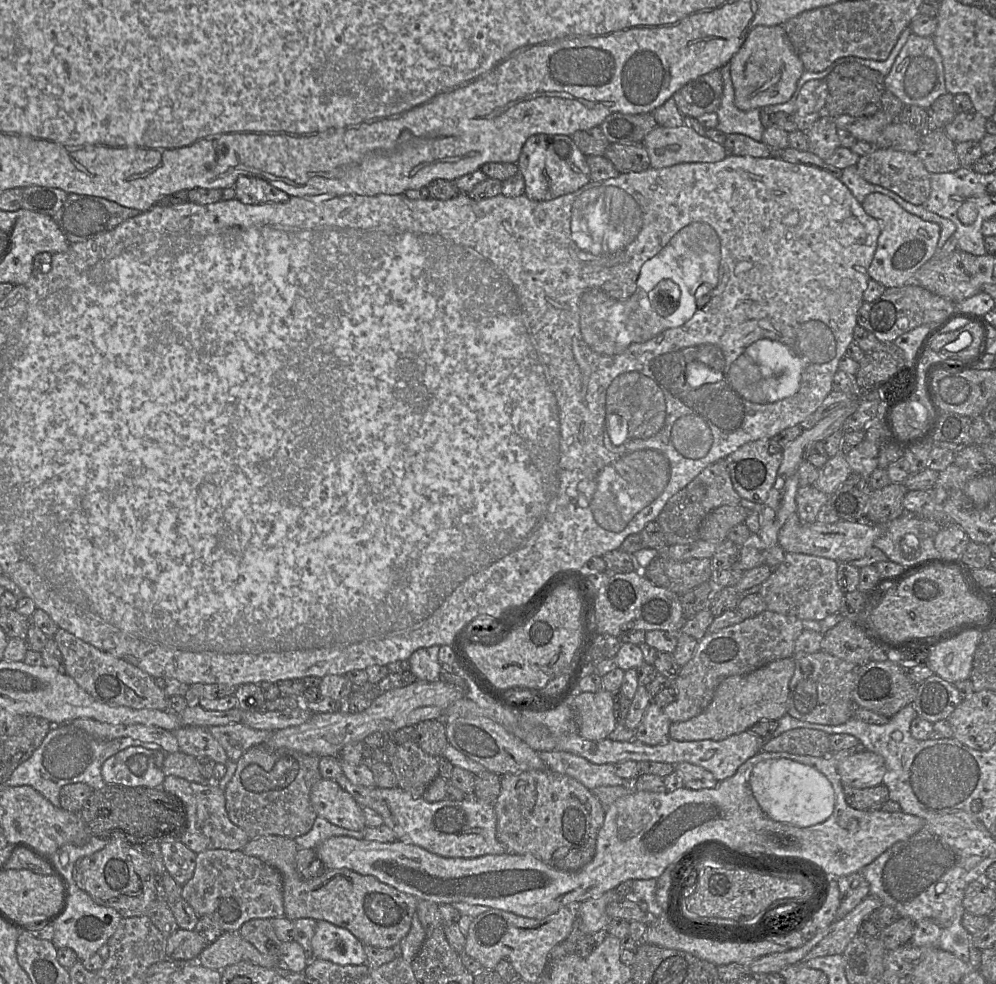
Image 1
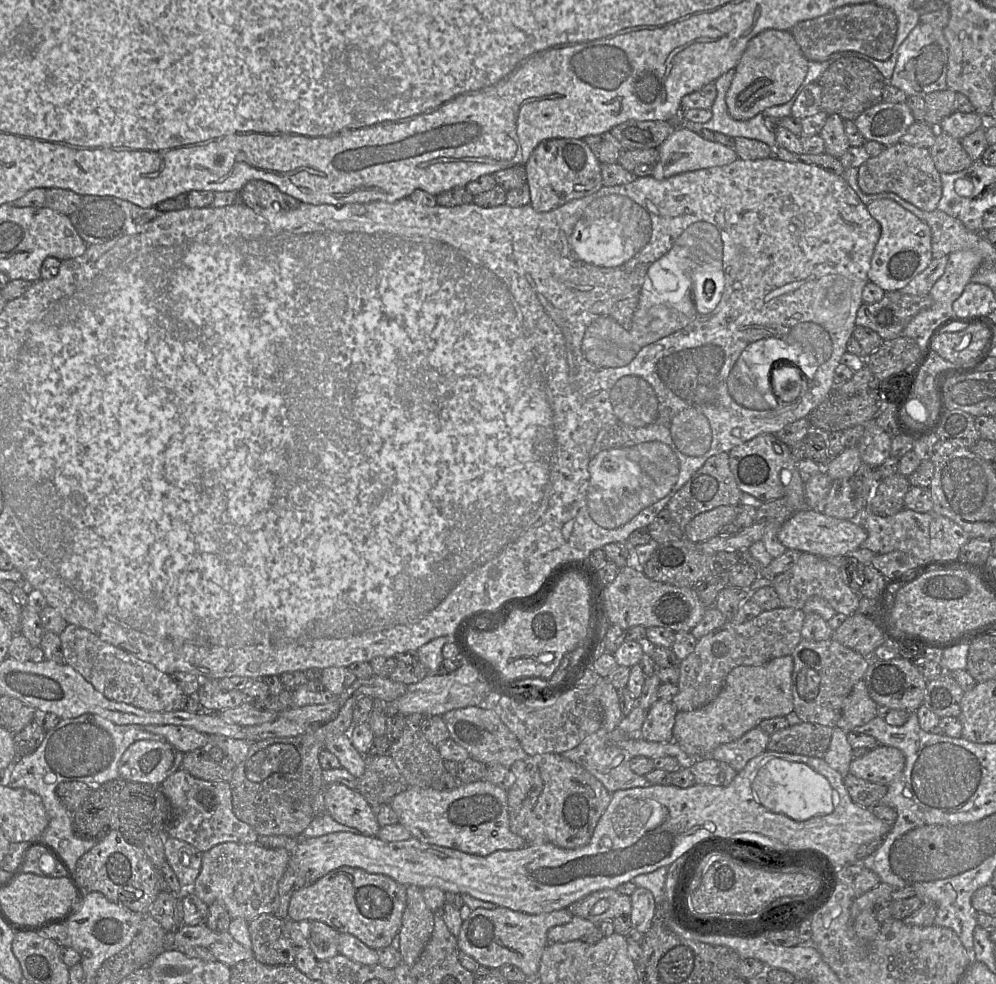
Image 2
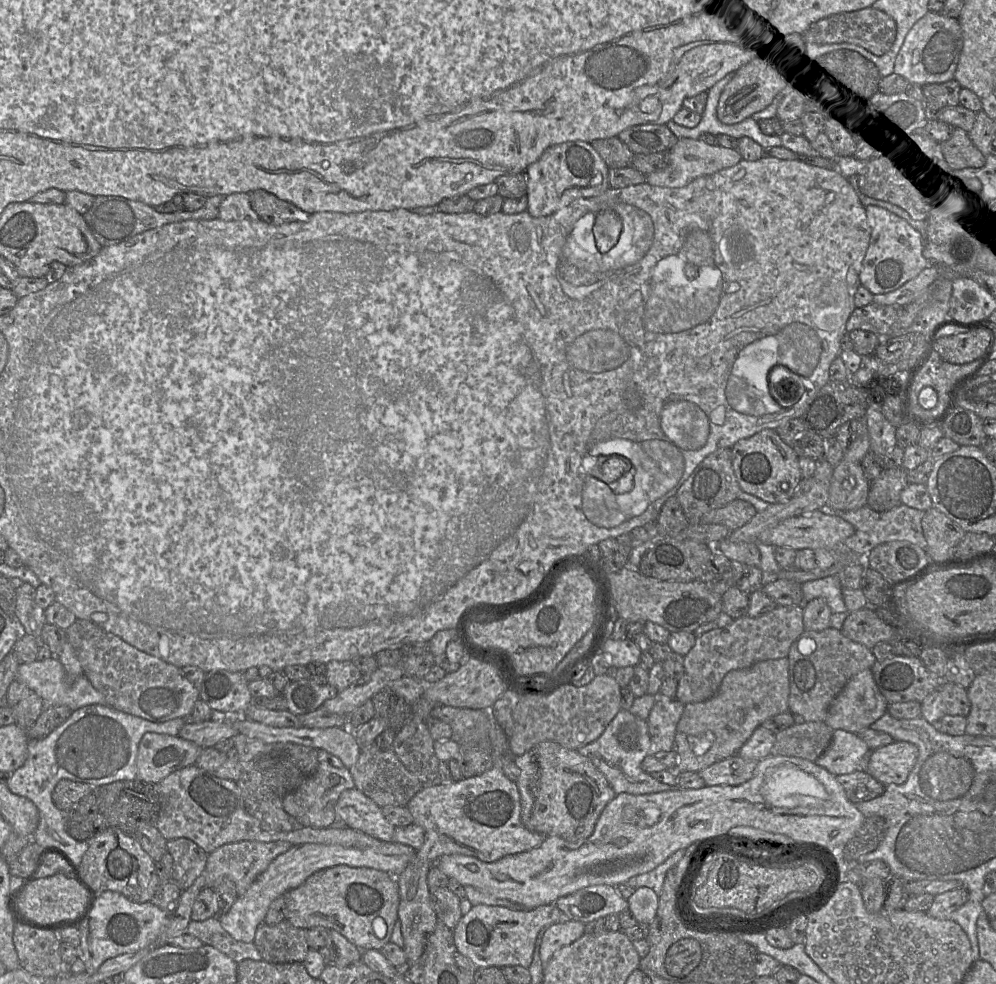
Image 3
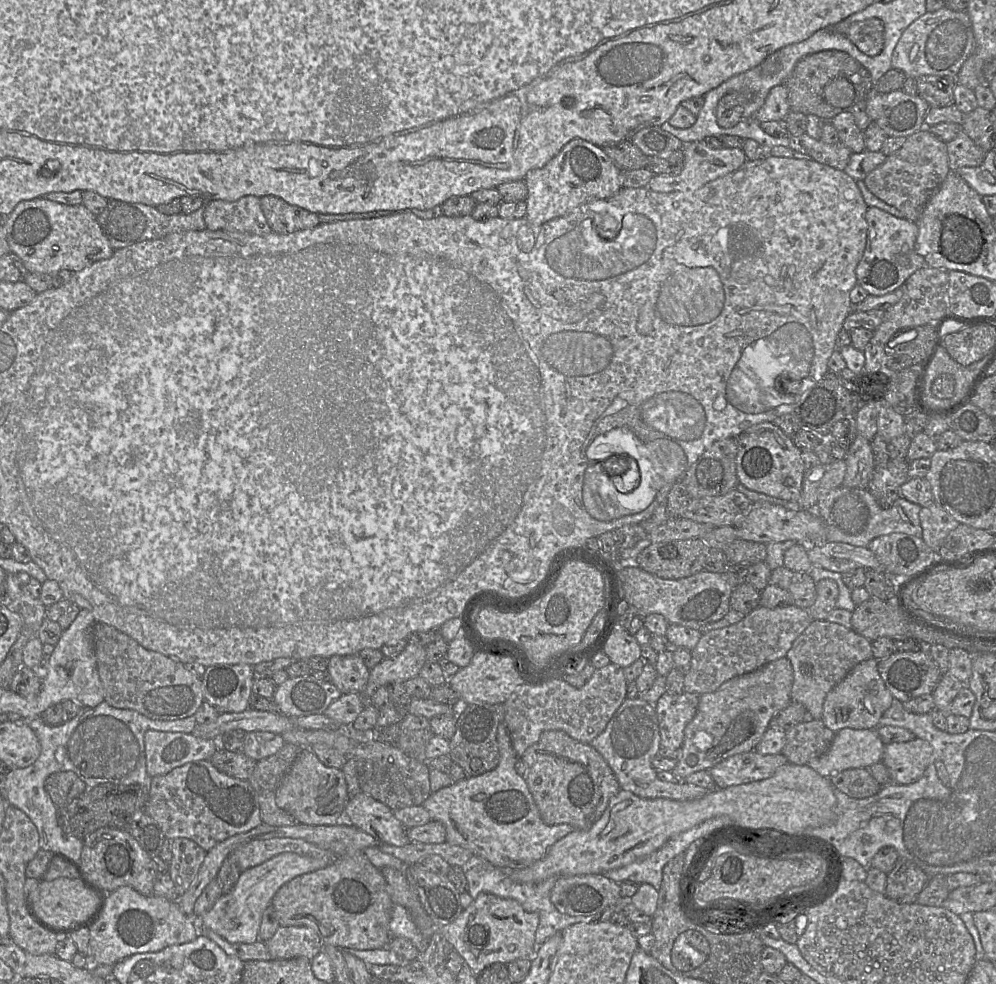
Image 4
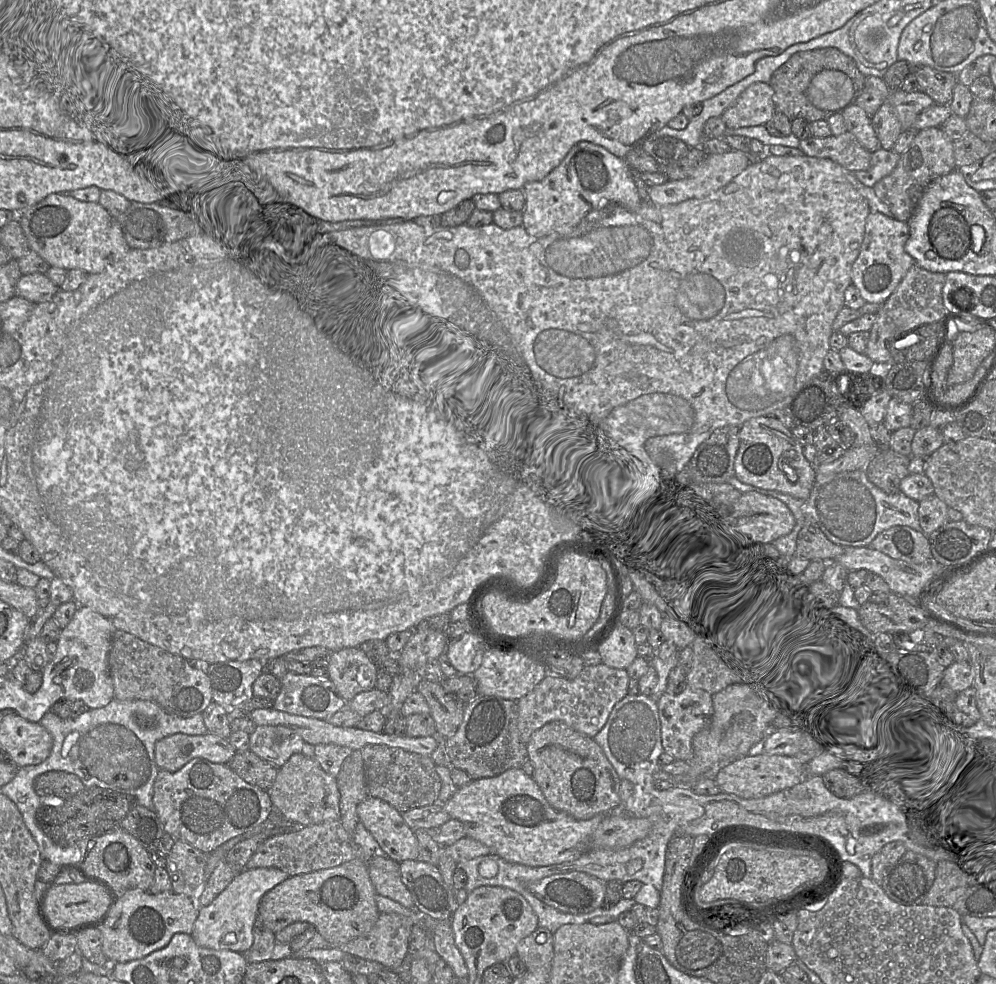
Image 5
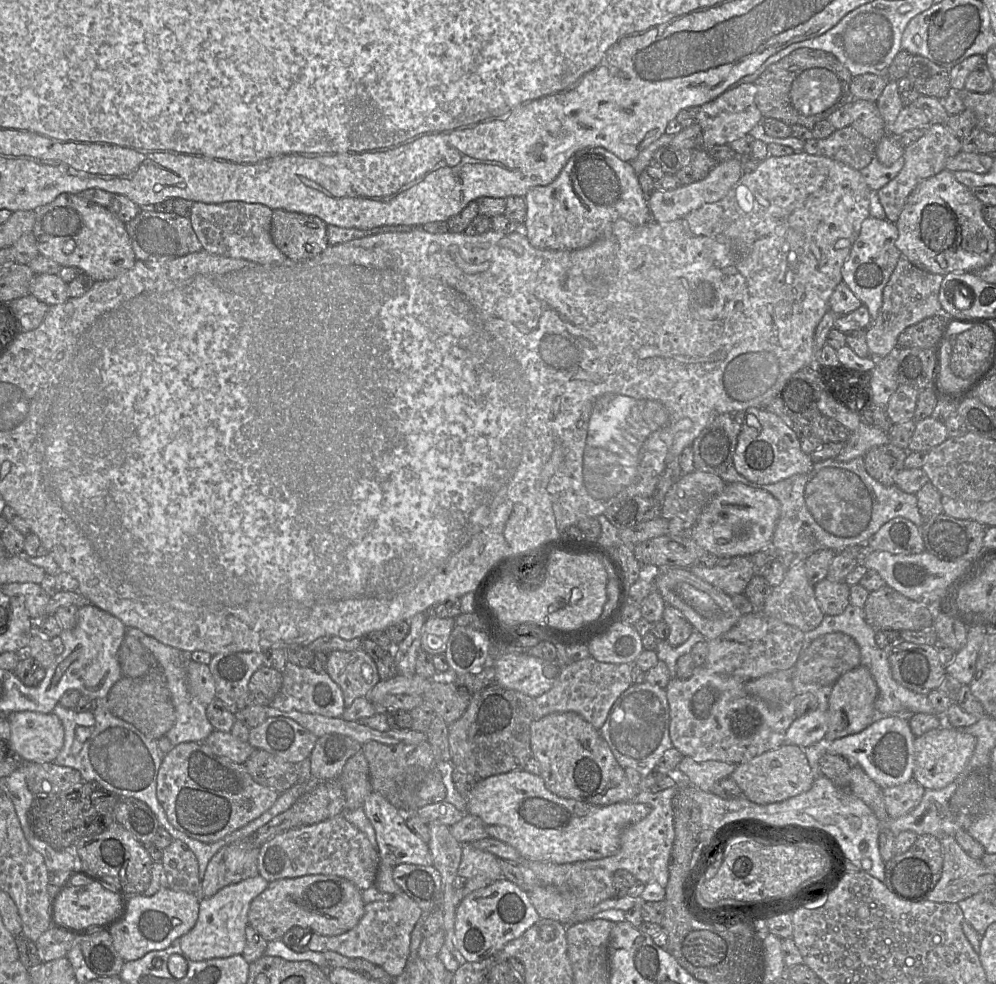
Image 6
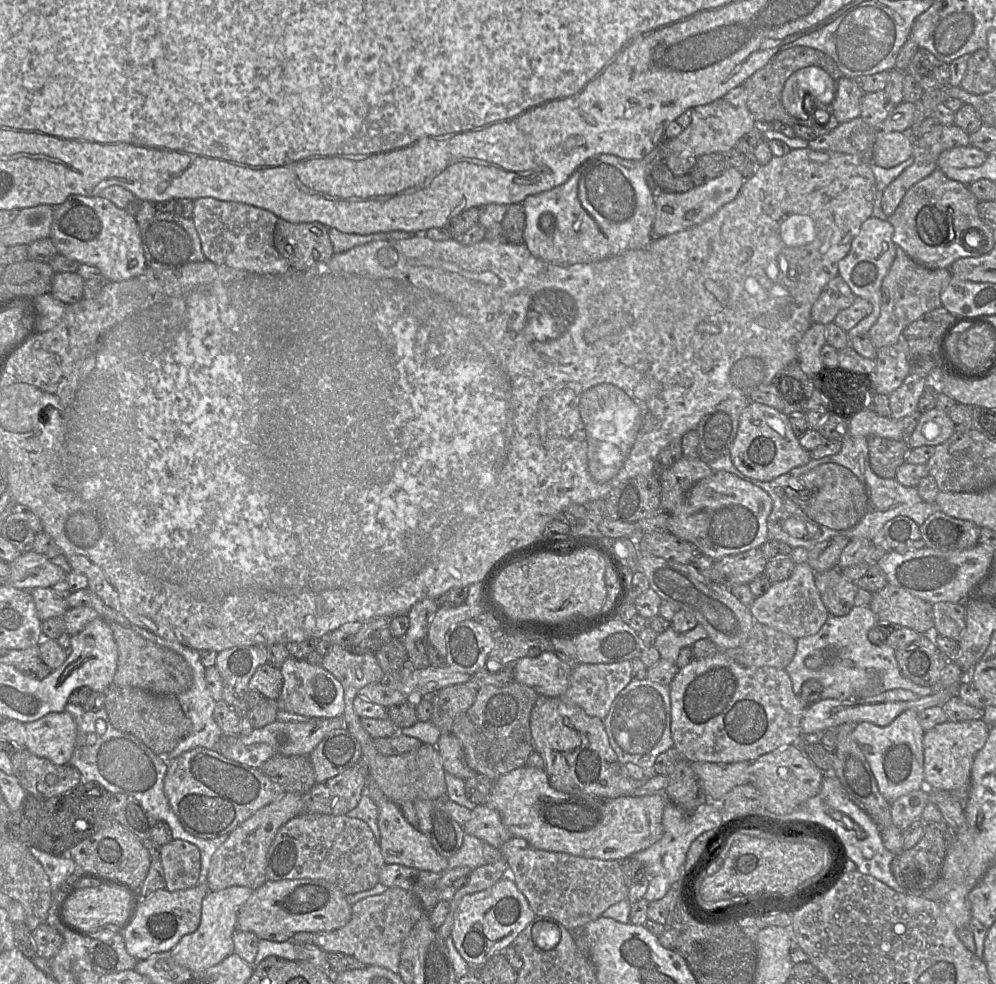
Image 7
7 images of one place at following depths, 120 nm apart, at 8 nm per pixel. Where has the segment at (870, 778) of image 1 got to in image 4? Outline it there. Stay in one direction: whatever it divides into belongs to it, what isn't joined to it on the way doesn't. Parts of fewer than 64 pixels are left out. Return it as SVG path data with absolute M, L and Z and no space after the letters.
M924 739L885 745L882 763L889 769L892 781L909 785L918 781L931 762L933 747Z

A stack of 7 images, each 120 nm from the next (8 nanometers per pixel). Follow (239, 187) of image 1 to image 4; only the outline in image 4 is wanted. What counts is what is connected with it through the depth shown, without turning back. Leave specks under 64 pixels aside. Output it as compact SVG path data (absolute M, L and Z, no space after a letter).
M267 195L260 198L264 216L275 233L286 234L316 227L318 214L292 205L281 198Z

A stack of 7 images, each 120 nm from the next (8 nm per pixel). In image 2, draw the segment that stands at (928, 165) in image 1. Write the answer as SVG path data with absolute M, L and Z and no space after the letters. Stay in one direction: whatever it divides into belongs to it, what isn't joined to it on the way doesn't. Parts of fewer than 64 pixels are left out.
M938 131L936 141L929 151L940 174L960 172L973 163L961 141L944 132Z

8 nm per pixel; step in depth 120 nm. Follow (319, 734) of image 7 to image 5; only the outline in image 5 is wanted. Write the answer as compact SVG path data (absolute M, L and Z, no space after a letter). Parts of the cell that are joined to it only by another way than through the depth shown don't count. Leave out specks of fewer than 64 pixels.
M256 726L249 735L249 750L277 768L283 766L292 755L302 753L304 744L299 734L284 726Z

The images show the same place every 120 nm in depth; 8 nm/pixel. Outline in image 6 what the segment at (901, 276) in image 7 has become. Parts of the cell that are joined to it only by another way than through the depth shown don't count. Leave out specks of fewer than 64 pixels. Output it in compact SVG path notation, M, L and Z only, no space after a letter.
M901 254L883 290L883 304L875 321L867 329L867 345L871 356L886 356L897 347L898 336L925 318L943 314L939 291L944 275L933 274L913 265Z

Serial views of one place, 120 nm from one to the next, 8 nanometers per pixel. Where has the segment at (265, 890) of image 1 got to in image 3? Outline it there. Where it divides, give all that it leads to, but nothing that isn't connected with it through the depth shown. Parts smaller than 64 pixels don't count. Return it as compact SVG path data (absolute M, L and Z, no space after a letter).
M254 840L222 845L208 854L206 867L202 873L206 879L206 886L213 889L222 879L230 879L239 897L248 890L277 856L287 852L292 846L286 841L258 842Z

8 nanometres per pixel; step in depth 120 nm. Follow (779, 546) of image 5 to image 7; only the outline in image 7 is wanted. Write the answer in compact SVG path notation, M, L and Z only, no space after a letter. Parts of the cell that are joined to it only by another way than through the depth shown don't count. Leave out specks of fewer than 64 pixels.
M844 437L837 454L811 458L807 464L771 481L744 475L735 467L730 454L706 463L713 472L730 472L764 489L773 503L767 519L768 540L779 540L792 548L810 550L833 536L872 540L885 523L896 516L907 516L920 526L930 515L940 511L936 502L925 502L916 487L904 486L895 478L880 478L872 471L867 437Z

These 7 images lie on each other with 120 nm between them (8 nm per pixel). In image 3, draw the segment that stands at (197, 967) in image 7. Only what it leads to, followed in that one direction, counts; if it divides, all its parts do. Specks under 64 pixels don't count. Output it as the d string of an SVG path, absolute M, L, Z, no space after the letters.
M305 843L293 845L287 852L277 856L251 884L248 890L239 896L229 911L219 916L221 926L235 940L245 943L254 942L257 927L264 922L267 910L276 898L283 896L291 889L302 885L312 874L337 865L350 867L368 867L399 876L415 856L384 855L373 849L346 848L340 845Z

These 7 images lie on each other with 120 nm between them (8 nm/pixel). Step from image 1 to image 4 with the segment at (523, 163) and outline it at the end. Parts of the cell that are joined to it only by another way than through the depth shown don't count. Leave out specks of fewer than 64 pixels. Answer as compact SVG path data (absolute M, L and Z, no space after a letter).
M584 139L568 142L545 166L530 170L523 181L528 191L526 218L534 225L568 215L580 205L609 198L622 188L621 170L602 147Z

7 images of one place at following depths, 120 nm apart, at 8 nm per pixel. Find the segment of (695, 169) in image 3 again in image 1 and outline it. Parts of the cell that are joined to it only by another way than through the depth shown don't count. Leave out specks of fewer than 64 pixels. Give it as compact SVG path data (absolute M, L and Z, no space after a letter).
M657 125L644 138L650 167L661 169L680 163L714 163L727 157L723 145L696 133L691 127Z

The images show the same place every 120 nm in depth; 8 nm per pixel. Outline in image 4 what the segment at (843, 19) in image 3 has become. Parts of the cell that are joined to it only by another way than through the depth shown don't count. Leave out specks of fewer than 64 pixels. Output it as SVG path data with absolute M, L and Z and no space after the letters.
M879 18L853 22L844 34L868 56L876 56L884 47L884 24Z

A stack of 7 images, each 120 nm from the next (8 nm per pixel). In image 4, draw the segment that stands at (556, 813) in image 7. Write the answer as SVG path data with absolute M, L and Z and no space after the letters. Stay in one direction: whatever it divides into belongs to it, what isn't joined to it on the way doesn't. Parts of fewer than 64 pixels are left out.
M503 721L497 729L499 763L493 770L454 782L431 793L422 804L433 821L441 822L446 830L446 842L469 850L475 858L483 859L500 869L522 869L540 860L558 840L575 829L568 824L549 826L541 820L537 806L522 776L515 771L517 755L512 747L508 728Z

